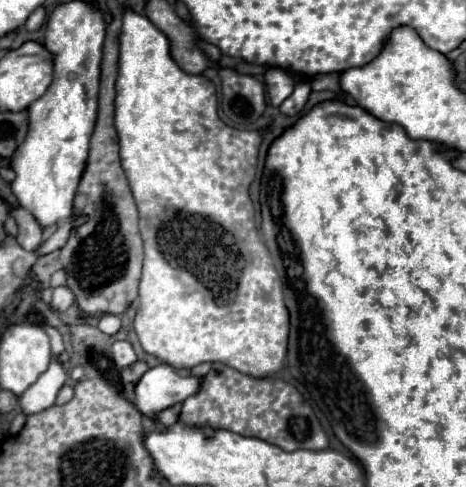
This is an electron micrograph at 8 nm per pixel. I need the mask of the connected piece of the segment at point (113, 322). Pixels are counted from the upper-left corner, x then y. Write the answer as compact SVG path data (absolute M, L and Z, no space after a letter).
M105 313L97 319L97 329L107 333L107 335L113 335L117 333L121 327L121 317L119 315L111 315L111 313Z

